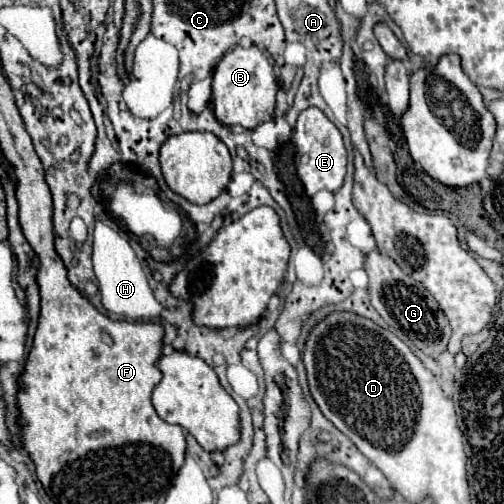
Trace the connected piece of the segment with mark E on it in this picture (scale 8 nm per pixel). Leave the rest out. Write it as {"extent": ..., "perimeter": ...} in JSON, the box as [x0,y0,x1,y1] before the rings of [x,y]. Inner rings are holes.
{"extent":[292,107,348,197],"perimeter":[[[308,107],[298,115],[292,142],[296,148],[297,174],[306,189],[306,195],[312,197],[322,189],[336,191],[342,187],[344,175],[346,175],[346,165],[348,165],[348,153],[344,147],[344,139],[342,139],[342,133],[338,131],[338,127],[318,107]]]}

